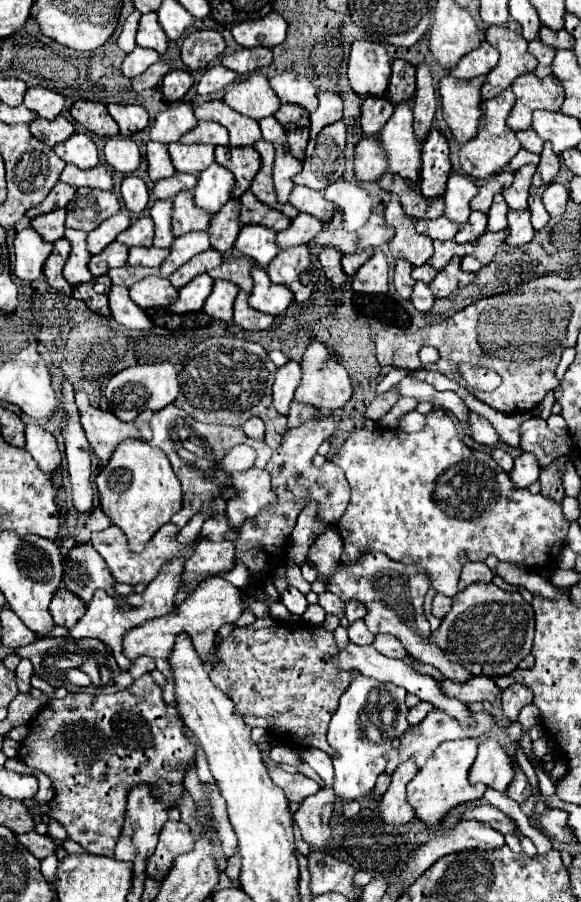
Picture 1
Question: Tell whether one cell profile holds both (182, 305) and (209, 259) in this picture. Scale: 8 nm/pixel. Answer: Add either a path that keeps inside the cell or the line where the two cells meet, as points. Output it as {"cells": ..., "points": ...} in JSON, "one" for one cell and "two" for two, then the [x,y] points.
{"cells":"two","points":[[178,290],[181,289],[181,287],[187,285],[187,283],[190,283],[195,277],[197,277],[197,275],[207,273]]}

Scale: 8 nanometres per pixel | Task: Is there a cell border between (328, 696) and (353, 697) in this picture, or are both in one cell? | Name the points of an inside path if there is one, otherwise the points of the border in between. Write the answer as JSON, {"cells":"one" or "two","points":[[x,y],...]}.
{"cells":"two","points":[[334,751],[331,746],[328,746],[328,724],[331,722],[331,717],[335,714],[341,695],[349,688],[349,683],[358,674]]}

